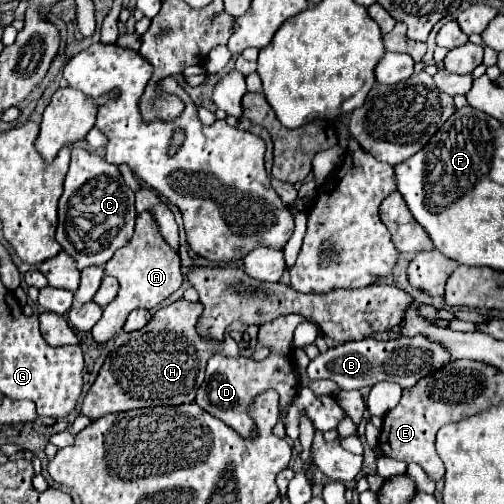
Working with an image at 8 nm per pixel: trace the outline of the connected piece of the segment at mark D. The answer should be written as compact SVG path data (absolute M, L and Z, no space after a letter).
M292 314L292 316L280 316L272 322L262 324L260 332L258 332L258 342L270 346L272 354L268 358L260 360L260 362L254 362L252 358L246 358L246 356L230 358L230 356L214 354L208 360L206 378L204 378L202 386L198 388L198 394L196 394L194 402L202 410L206 410L208 414L220 418L224 424L234 428L244 438L250 438L250 432L256 428L256 424L252 422L252 418L248 414L250 400L256 394L260 394L268 388L274 388L280 396L280 404L288 404L292 400L292 396L296 394L298 386L300 386L298 378L294 378L294 374L292 374L292 348L290 348L292 334L294 334L294 330L300 322L304 322L304 318Z

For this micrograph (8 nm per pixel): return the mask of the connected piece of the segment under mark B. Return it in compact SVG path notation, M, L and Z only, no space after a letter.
M414 336L414 338L396 338L396 340L378 340L378 338L368 338L368 340L354 340L354 342L344 342L338 344L336 348L330 348L328 352L320 354L318 358L310 360L308 364L308 376L312 380L316 378L328 378L340 386L340 390L360 390L360 388L372 388L374 384L382 380L390 380L400 384L402 388L414 386L422 376L428 376L432 370L444 366L450 362L450 354L426 340L424 336Z

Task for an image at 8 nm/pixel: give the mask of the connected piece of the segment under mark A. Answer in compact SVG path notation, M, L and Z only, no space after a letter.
M140 212L136 216L136 228L132 240L128 240L126 246L118 248L114 256L104 264L106 274L114 276L120 284L118 296L104 308L102 318L98 324L92 328L92 338L96 342L108 342L110 338L116 336L116 330L124 326L126 316L136 310L146 306L146 310L158 306L164 302L172 292L176 292L182 284L182 270L180 270L180 256L178 252L166 244L166 240L160 234L160 228L156 220L150 216L150 212Z

